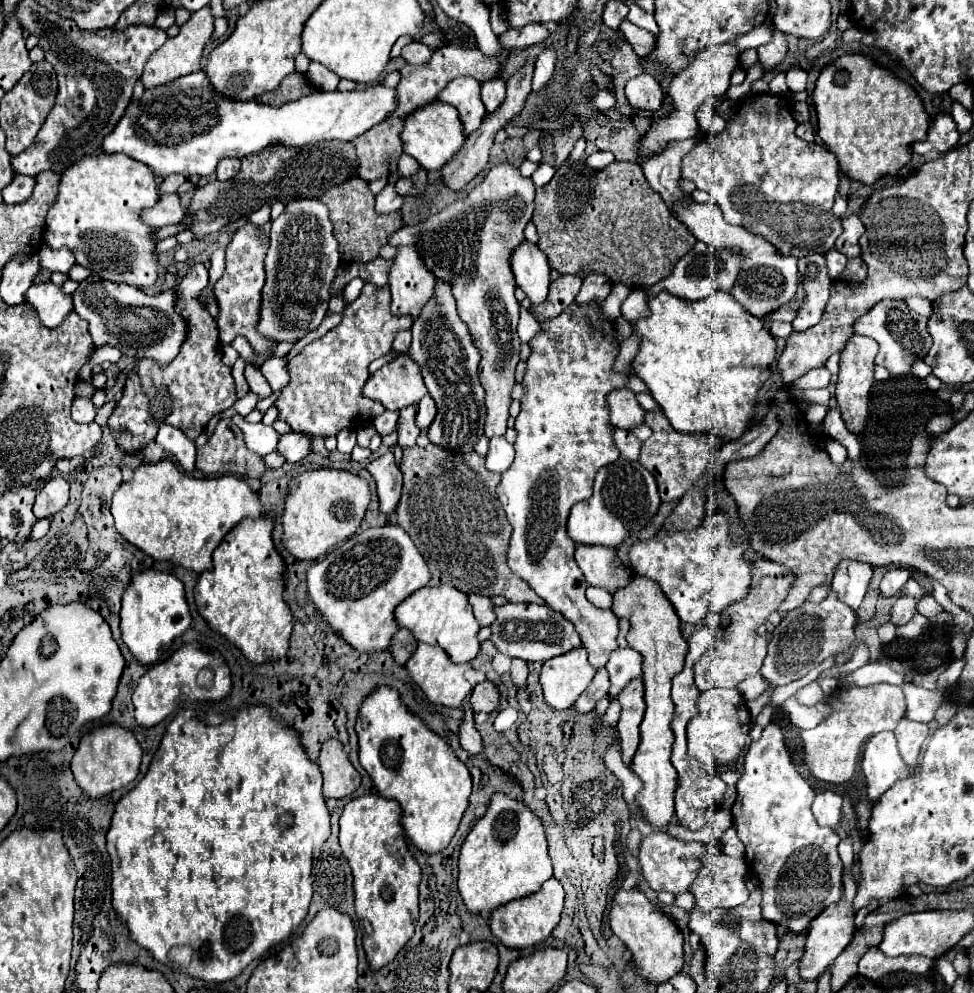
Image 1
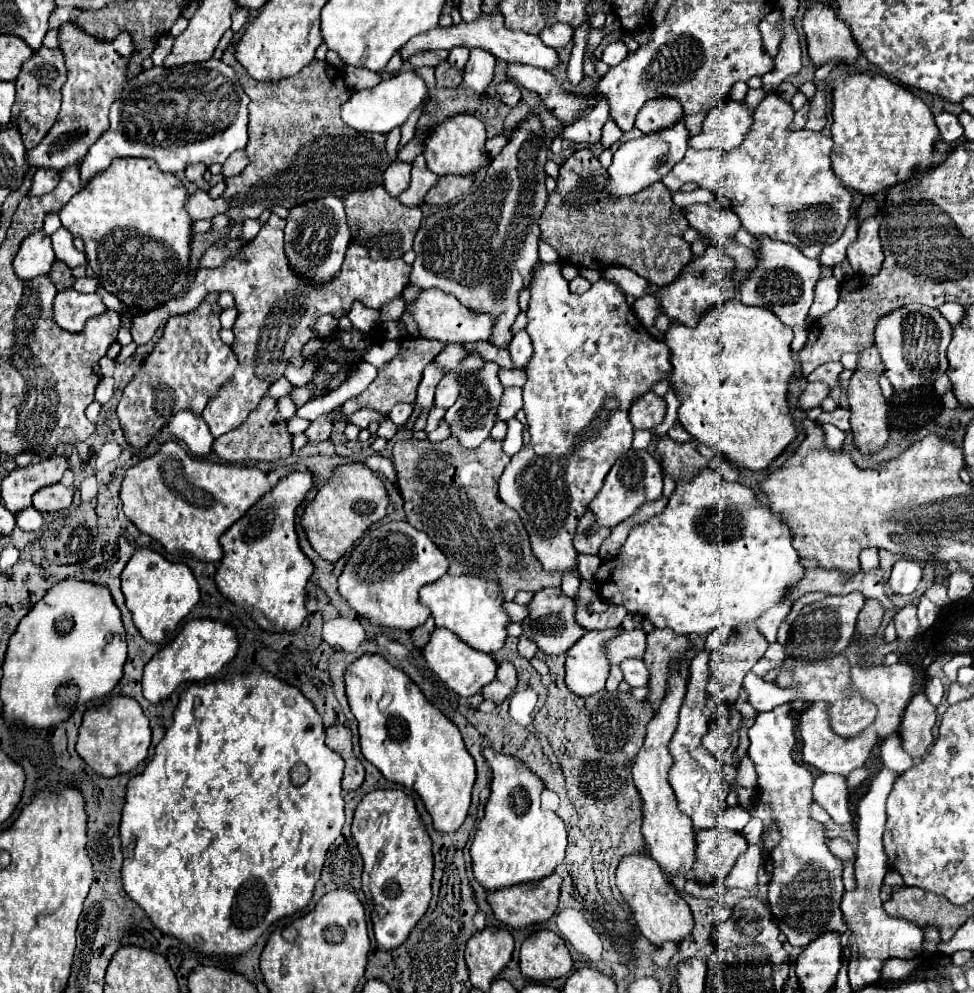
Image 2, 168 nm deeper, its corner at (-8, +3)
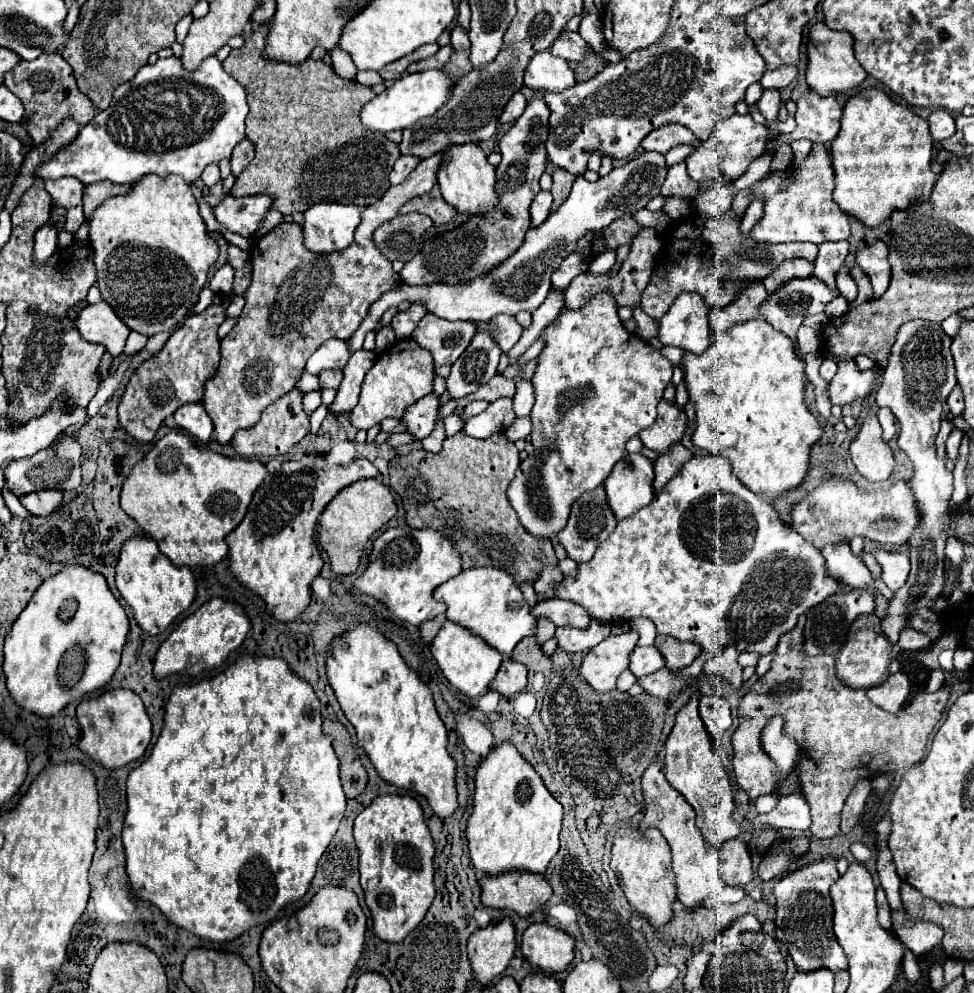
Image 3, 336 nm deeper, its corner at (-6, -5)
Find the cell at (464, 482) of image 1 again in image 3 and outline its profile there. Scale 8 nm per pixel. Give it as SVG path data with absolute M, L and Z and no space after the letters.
M498 431L498 433L494 433L494 435L488 437L488 439L470 439L466 433L456 433L454 437L448 437L448 439L444 441L444 449L442 449L440 453L428 453L428 451L420 449L420 451L410 451L406 457L404 457L404 455L394 457L394 459L390 461L390 487L402 497L402 505L404 505L404 509L406 509L406 521L408 521L410 527L416 527L416 529L432 527L432 529L438 529L438 531L442 531L446 537L452 539L452 543L456 545L456 549L458 549L460 555L462 555L462 569L472 569L472 567L482 567L482 565L502 567L502 569L506 569L506 571L516 579L516 585L522 585L524 581L536 581L538 575L540 575L540 571L542 571L542 567L544 567L544 565L556 565L558 559L556 559L556 555L554 555L552 543L550 543L550 541L542 541L542 537L530 535L530 533L522 527L522 523L518 521L518 515L514 513L512 505L508 503L506 489L508 489L510 481L514 479L514 473L516 473L518 465L520 465L518 449L514 447L512 441L506 439L504 431Z

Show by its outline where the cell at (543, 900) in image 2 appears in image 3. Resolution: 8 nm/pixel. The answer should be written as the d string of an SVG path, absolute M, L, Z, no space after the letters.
M502 873L502 877L480 877L480 899L492 909L514 909L526 917L542 907L552 895L544 875Z

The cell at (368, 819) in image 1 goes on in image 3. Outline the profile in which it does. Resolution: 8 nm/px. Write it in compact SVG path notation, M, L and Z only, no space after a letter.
M410 795L376 797L356 817L354 839L360 849L360 885L374 919L374 933L382 941L402 941L424 919L434 899L434 843L420 803Z

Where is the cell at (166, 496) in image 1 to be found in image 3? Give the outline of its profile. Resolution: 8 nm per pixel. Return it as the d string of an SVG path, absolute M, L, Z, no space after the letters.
M170 431L156 445L144 455L138 465L134 465L132 473L124 481L120 505L122 509L150 535L160 551L176 565L176 567L206 567L220 563L226 553L226 535L240 525L246 515L246 509L252 501L254 491L266 479L268 469L258 459L244 459L244 457L226 457L216 453L204 445L194 443L186 433Z

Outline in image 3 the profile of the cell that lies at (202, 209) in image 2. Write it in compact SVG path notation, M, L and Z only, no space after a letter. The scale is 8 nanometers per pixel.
M228 195L220 205L214 207L214 215L228 231L252 237L258 231L258 227L264 223L272 203L274 197L270 195L250 195L240 199Z

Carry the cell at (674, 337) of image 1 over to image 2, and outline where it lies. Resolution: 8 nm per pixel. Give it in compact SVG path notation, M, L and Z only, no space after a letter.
M738 299L714 305L700 315L696 327L684 327L680 321L670 321L664 343L670 349L672 371L670 385L680 399L678 421L700 443L716 447L726 459L748 469L766 469L786 445L796 437L790 407L786 403L788 381L794 373L794 359L790 351L792 329L784 325L770 309L740 305Z

